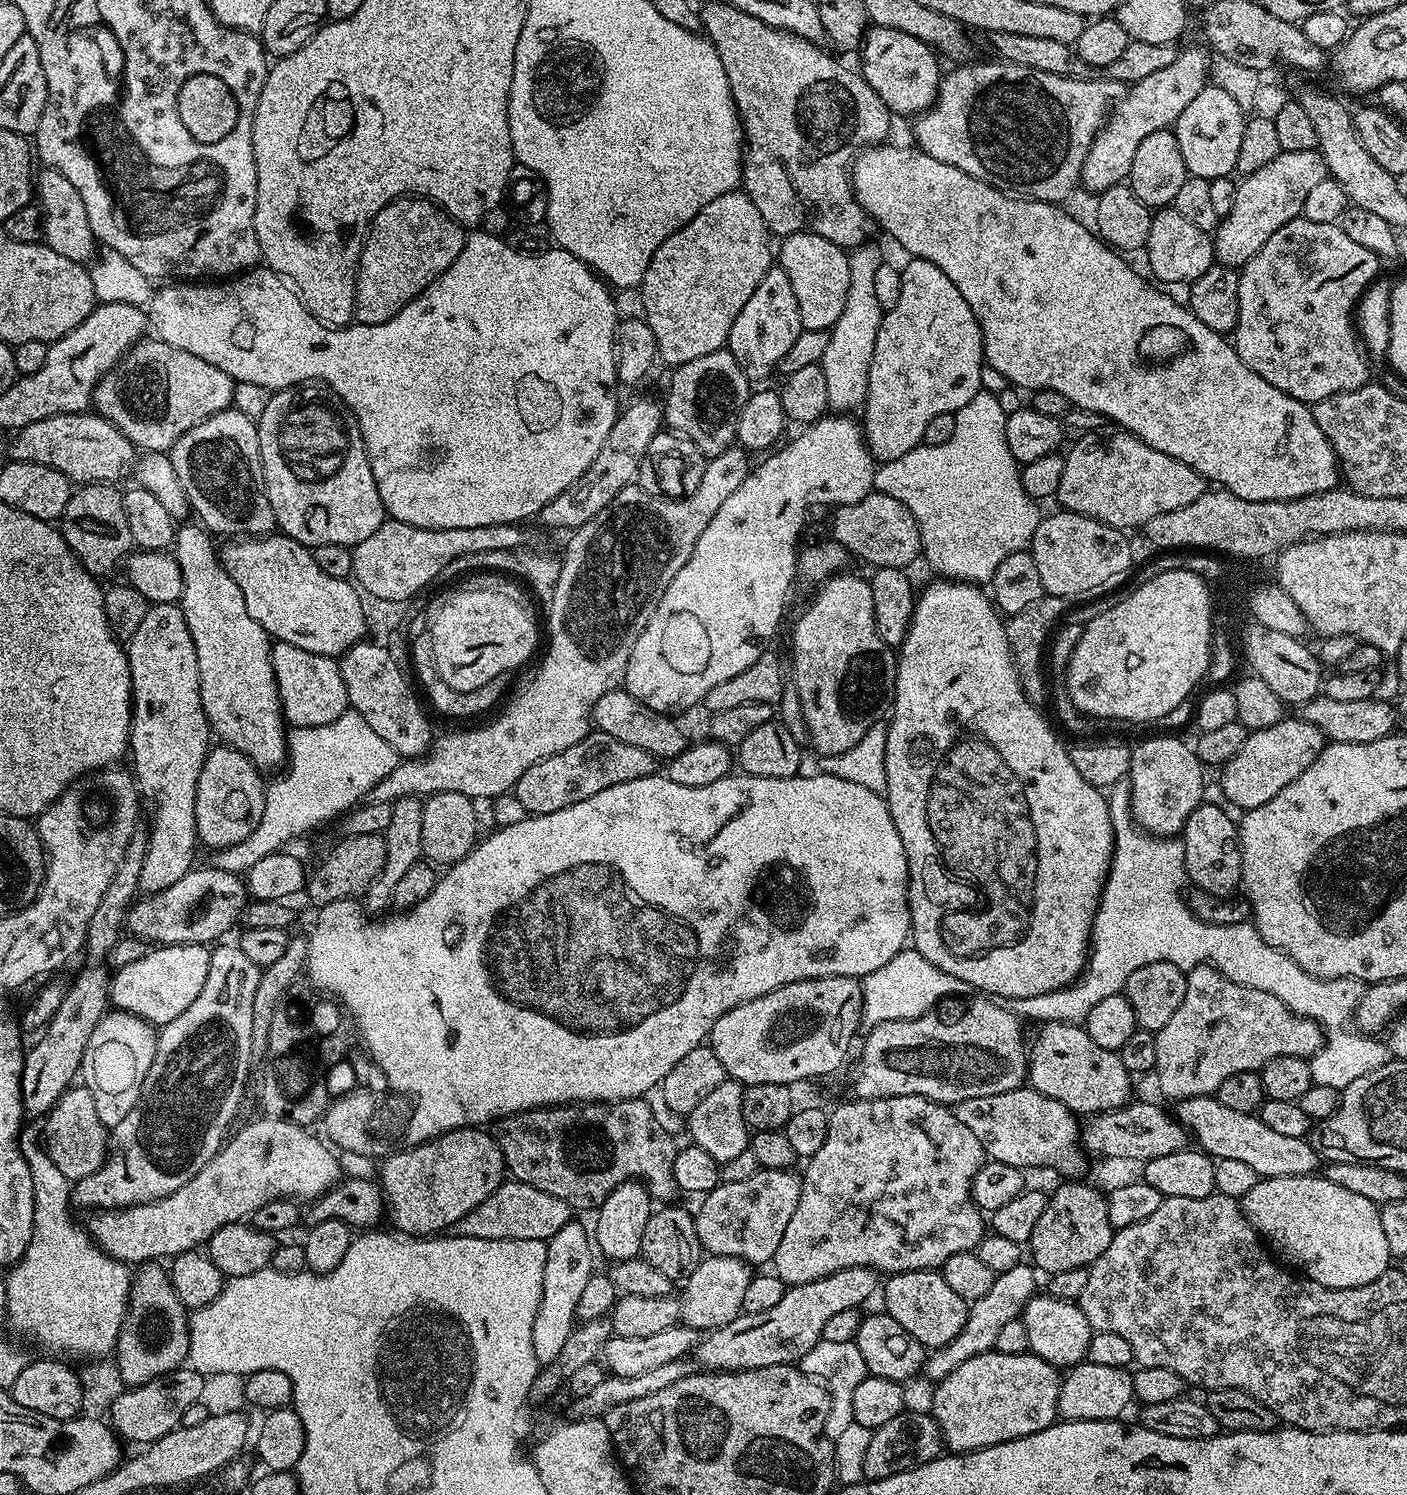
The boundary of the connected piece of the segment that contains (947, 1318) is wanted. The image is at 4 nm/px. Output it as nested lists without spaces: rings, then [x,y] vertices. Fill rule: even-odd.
[[[939,1271],[927,1272],[897,1272],[889,1275],[883,1281],[882,1296],[884,1292],[883,1311],[906,1330],[925,1349],[935,1350],[944,1345],[960,1333],[968,1317],[969,1301],[958,1298],[950,1286],[946,1286],[943,1275]]]

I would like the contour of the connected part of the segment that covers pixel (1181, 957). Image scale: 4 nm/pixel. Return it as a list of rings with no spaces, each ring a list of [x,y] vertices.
[[[1127,779],[1120,780],[1107,793],[1106,799],[1110,810],[1110,822],[1114,830],[1114,850],[1112,851],[1112,865],[1108,871],[1108,880],[1100,895],[1100,905],[1092,923],[1092,939],[1088,962],[1084,971],[1080,973],[1073,984],[1054,990],[1050,994],[1034,994],[1034,998],[1014,998],[1007,1001],[1007,1008],[1019,1016],[1023,1021],[1035,1022],[1062,1022],[1063,1024],[1083,1025],[1084,1020],[1102,1002],[1102,998],[1119,996],[1124,991],[1126,982],[1138,966],[1146,966],[1150,962],[1170,962],[1178,966],[1186,974],[1200,964],[1211,964],[1217,968],[1230,982],[1238,982],[1238,986],[1250,986],[1254,990],[1266,990],[1266,994],[1274,994],[1278,1002],[1284,1003],[1294,1014],[1315,1020],[1321,1028],[1328,1031],[1323,1048],[1311,1057],[1312,1083],[1330,1086],[1331,1088],[1345,1089],[1354,1078],[1362,1078],[1362,1074],[1370,1074],[1370,1070],[1378,1070],[1381,1061],[1385,1059],[1386,1048],[1379,1039],[1359,1031],[1347,1032],[1344,1027],[1353,1023],[1356,1015],[1356,1001],[1362,998],[1365,985],[1354,978],[1334,978],[1325,982],[1308,976],[1294,958],[1290,958],[1282,950],[1270,946],[1256,929],[1255,923],[1207,924],[1195,916],[1188,906],[1187,899],[1180,896],[1180,880],[1188,880],[1188,871],[1184,865],[1184,841],[1180,838],[1155,836],[1145,832],[1132,816],[1132,806],[1129,804],[1131,790]]]

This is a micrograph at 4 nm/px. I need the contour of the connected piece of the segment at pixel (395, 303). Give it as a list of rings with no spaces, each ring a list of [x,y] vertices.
[[[401,198],[391,200],[382,210],[378,210],[368,229],[368,237],[364,240],[364,249],[360,252],[360,268],[356,271],[356,315],[357,324],[384,324],[398,310],[402,310],[430,282],[434,282],[462,254],[462,246],[466,239],[465,225],[445,212],[438,204],[427,198]]]

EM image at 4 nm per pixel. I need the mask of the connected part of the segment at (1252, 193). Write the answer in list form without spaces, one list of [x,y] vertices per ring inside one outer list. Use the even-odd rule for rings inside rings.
[[[1316,148],[1280,151],[1266,166],[1243,177],[1236,185],[1234,207],[1223,216],[1212,236],[1217,261],[1228,268],[1243,268],[1276,231],[1303,213],[1310,189],[1326,179],[1329,179],[1328,167]]]

